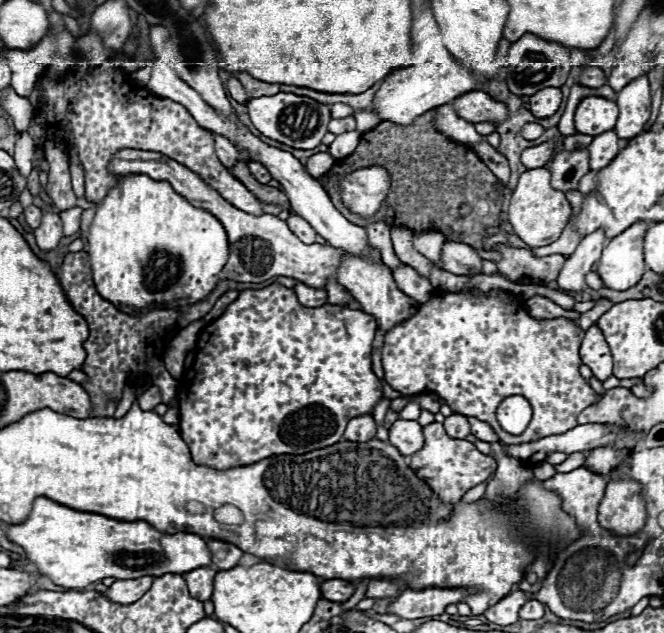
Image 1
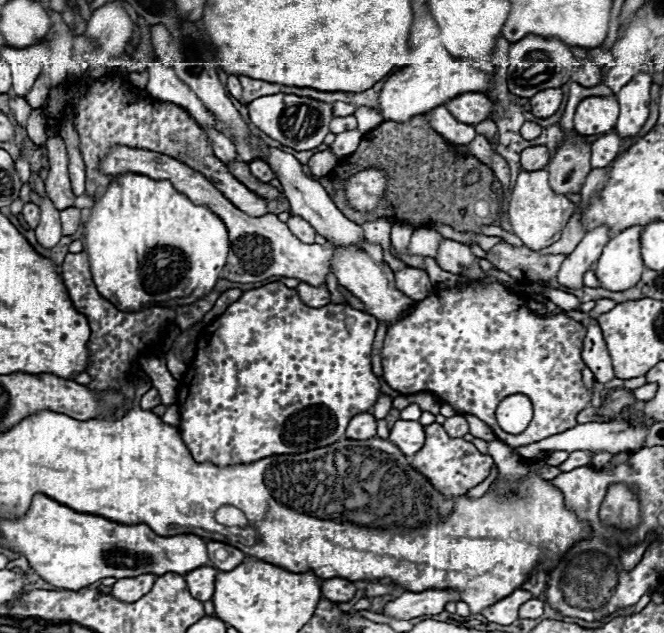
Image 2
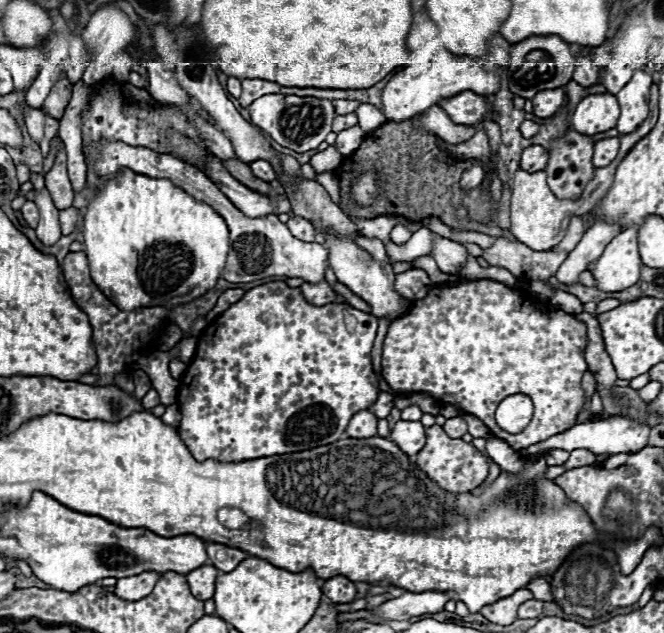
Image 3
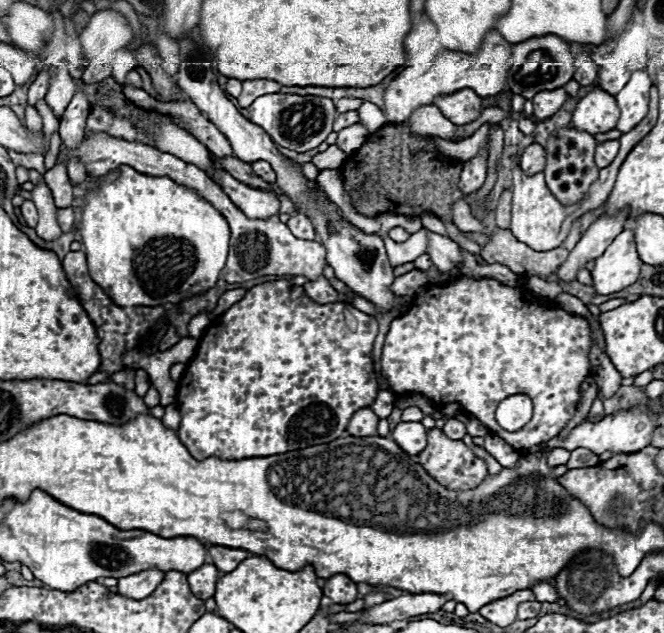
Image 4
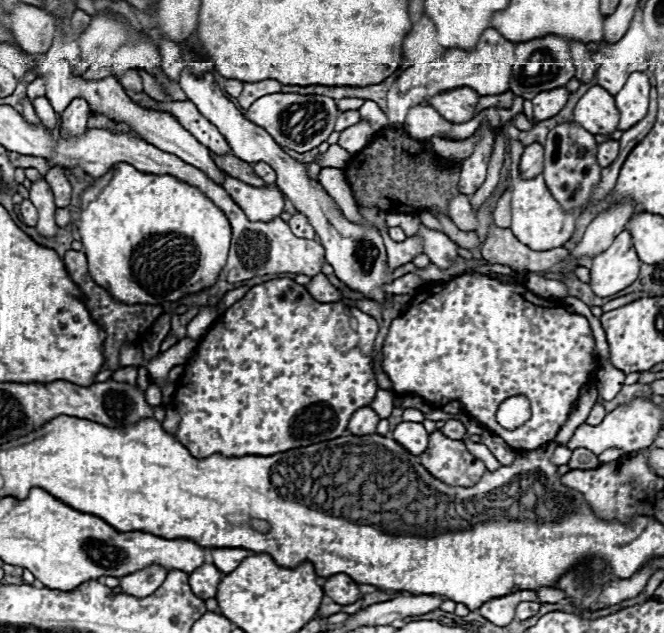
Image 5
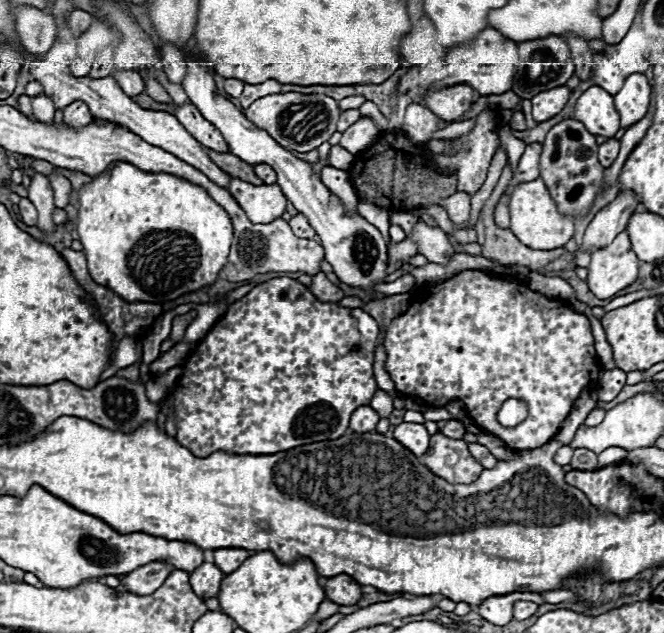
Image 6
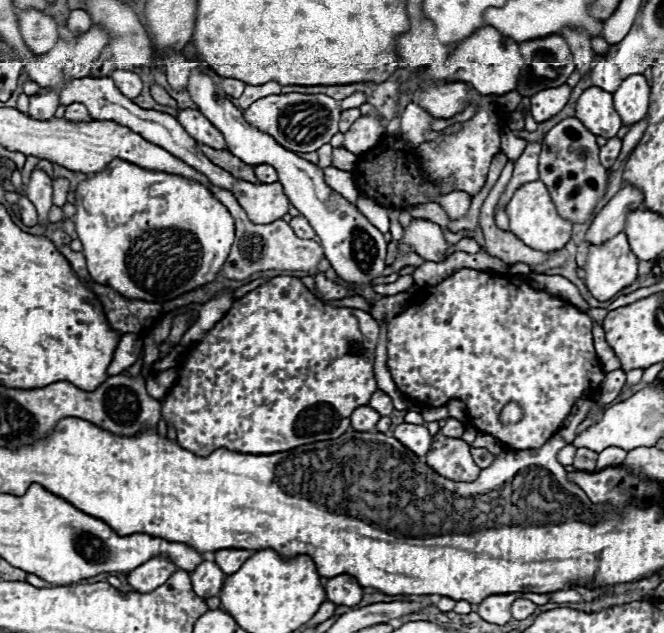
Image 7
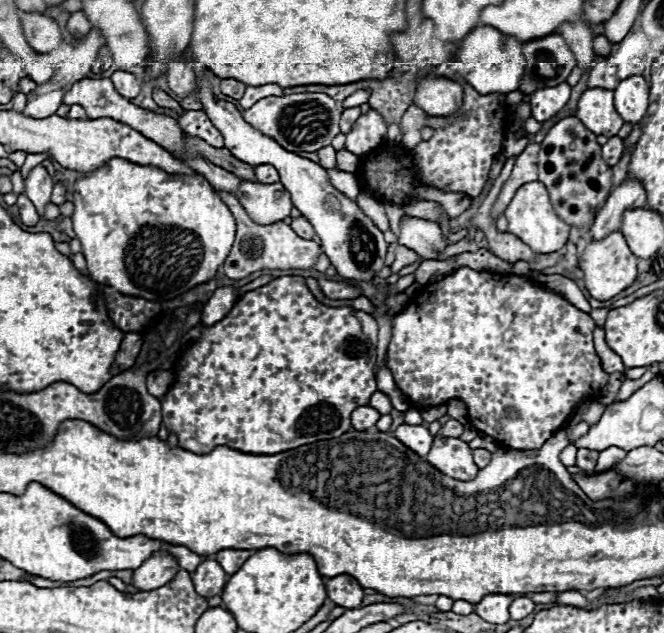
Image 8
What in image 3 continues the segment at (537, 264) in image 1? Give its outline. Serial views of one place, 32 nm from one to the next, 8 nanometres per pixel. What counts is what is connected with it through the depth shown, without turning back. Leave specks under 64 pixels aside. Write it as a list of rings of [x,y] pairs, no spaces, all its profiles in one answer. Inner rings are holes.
[[[496,236],[496,242],[484,250],[482,258],[488,264],[508,268],[516,278],[548,280],[556,274],[560,264],[566,260],[568,252],[536,252],[522,242],[510,240],[506,236]]]

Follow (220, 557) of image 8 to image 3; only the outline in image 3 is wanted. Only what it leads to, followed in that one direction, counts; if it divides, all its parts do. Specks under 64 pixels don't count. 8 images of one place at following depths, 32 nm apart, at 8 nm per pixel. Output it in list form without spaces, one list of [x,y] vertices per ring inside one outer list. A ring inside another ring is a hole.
[[[208,544],[208,556],[210,556],[212,564],[222,572],[232,572],[242,560],[248,558],[246,552],[224,546],[224,544]]]

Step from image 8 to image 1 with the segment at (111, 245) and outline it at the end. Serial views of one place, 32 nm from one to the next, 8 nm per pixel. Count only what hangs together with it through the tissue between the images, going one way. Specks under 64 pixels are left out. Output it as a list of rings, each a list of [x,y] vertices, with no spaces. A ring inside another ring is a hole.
[[[126,174],[94,208],[86,252],[90,254],[94,284],[100,296],[110,300],[116,308],[176,308],[190,298],[194,304],[206,298],[218,284],[220,272],[228,260],[226,230],[214,214],[192,206],[184,196],[174,192],[170,182],[152,180],[144,174]]]

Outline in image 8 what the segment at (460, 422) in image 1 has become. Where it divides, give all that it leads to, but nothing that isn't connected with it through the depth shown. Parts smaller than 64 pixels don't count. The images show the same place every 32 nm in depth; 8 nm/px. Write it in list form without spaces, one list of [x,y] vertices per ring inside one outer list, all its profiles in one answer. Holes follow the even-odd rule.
[[[448,420],[448,422],[442,426],[440,434],[446,436],[446,438],[460,438],[462,430],[464,430],[464,428],[462,428],[460,422],[456,422],[456,420]]]

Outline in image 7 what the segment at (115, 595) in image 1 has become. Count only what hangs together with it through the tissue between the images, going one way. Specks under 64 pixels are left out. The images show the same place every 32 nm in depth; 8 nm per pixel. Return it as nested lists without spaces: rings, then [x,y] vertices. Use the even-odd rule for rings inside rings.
[[[156,556],[150,558],[148,562],[144,562],[142,566],[138,566],[136,570],[130,572],[128,576],[128,584],[136,590],[136,592],[152,592],[156,588],[160,588],[162,584],[168,582],[168,578],[178,570],[178,566],[166,558],[166,556]]]

